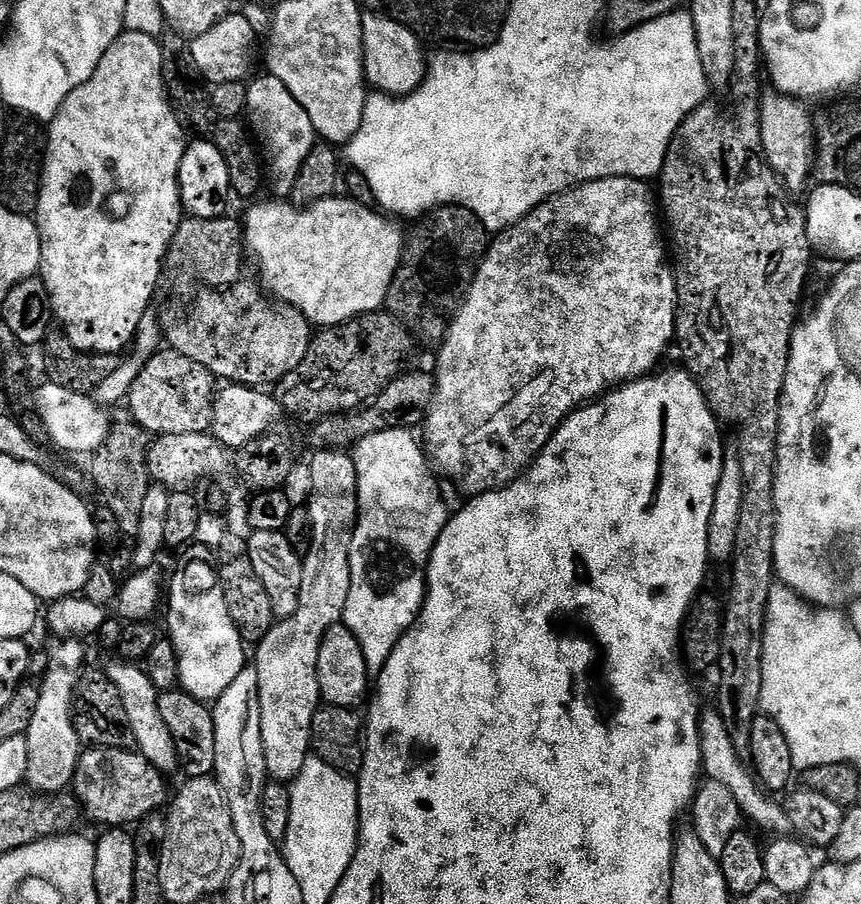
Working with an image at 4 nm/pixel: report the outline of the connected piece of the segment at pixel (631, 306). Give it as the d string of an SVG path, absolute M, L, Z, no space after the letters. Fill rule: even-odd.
M608 178L605 184L590 182L563 198L540 204L516 224L495 233L493 240L496 241L487 245L476 274L442 337L440 358L436 361L434 373L432 404L422 425L424 440L428 443L426 452L431 463L440 472L444 471L443 479L453 480L457 490L465 492L465 497L481 496L484 492L494 492L497 488L512 483L539 456L552 433L567 419L569 413L604 396L609 390L627 384L628 374L640 375L640 358L659 358L660 361L665 359L665 351L668 344L670 348L673 343L676 330L676 298L670 291L676 287L676 278L670 274L669 265L668 268L664 265L666 244L662 239L653 193L651 196L648 192L651 192L649 185L623 178Z

